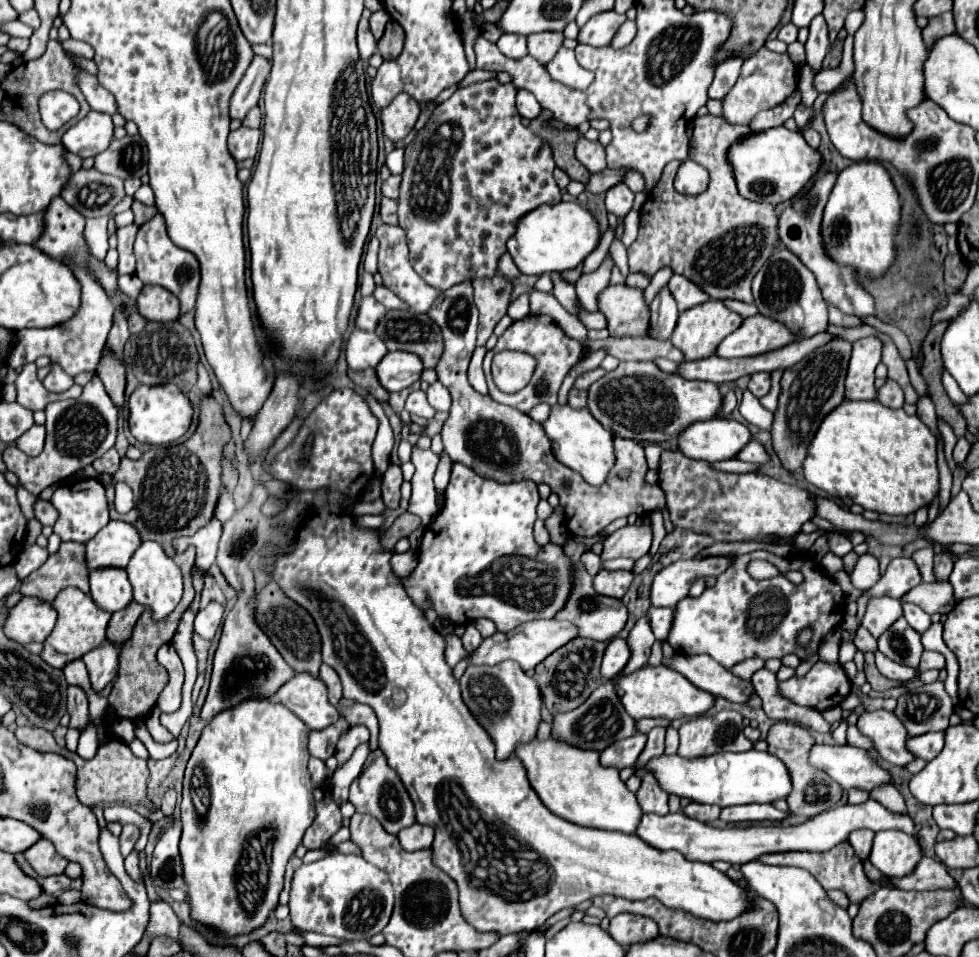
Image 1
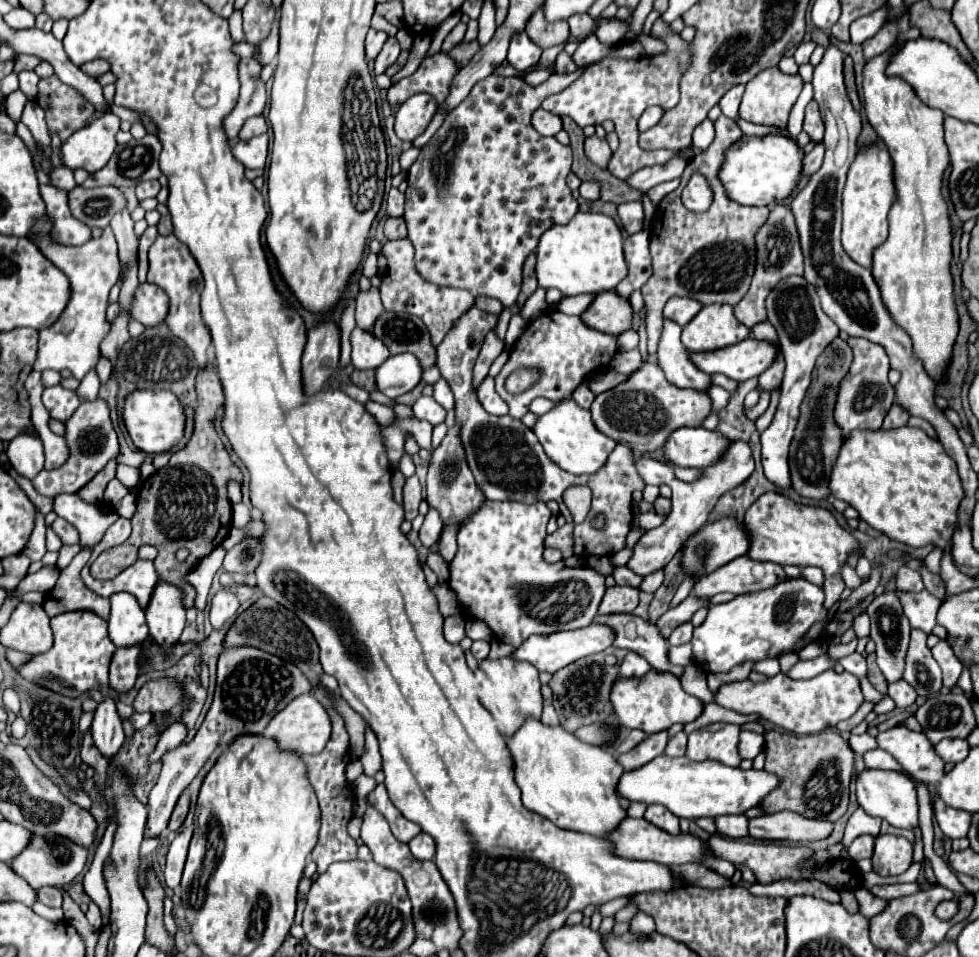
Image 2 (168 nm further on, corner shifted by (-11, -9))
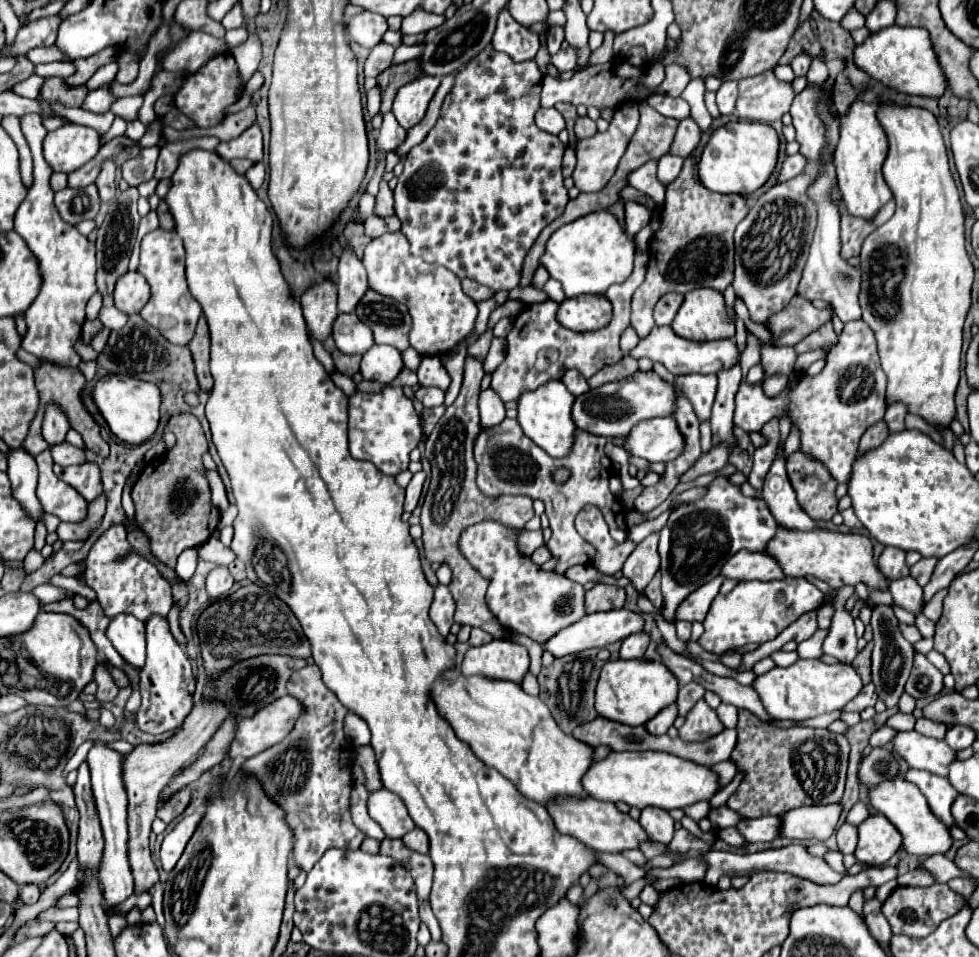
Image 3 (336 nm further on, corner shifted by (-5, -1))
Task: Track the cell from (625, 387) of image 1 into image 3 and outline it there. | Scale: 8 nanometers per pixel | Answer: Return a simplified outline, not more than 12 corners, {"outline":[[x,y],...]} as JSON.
{"outline":[[655,371],[589,389],[573,403],[577,429],[621,439],[669,417],[675,385]]}

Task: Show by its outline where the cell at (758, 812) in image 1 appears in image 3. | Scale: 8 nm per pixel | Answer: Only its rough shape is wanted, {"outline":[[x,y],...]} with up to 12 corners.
{"outline":[[841,805],[797,807],[779,815],[781,837],[825,841]]}

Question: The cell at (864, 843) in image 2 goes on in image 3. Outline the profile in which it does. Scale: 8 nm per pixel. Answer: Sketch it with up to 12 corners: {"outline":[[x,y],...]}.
{"outline":[[857,827],[837,829],[837,847],[843,855],[857,847]]}

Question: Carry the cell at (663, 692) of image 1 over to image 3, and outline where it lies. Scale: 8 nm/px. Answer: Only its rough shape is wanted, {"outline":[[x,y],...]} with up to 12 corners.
{"outline":[[607,661],[595,709],[645,725],[679,683],[659,661]]}

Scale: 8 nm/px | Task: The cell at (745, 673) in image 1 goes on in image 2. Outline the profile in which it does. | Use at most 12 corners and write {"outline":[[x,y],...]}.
{"outline":[[777,659],[759,661],[755,671],[763,675],[777,675]]}

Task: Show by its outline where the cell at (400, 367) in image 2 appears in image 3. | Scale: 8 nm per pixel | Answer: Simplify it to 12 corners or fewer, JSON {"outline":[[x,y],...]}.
{"outline":[[373,345],[361,375],[389,385],[405,367],[391,345]]}

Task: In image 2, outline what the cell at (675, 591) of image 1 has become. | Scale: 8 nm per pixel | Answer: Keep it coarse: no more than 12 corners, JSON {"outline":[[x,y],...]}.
{"outline":[[737,557],[697,581],[693,595],[713,597],[771,589],[781,565]]}

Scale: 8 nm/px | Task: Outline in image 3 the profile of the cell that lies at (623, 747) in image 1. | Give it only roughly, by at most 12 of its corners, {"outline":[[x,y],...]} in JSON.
{"outline":[[677,705],[645,723],[651,735],[665,735],[677,717]]}

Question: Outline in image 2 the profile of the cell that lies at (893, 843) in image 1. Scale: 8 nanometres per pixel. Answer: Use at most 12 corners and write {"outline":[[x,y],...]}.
{"outline":[[877,835],[871,855],[879,875],[909,869],[913,845],[905,837]]}

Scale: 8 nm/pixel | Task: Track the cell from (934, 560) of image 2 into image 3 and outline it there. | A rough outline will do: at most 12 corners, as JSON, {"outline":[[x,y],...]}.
{"outline":[[921,559],[911,575],[921,587],[929,583],[937,559]]}

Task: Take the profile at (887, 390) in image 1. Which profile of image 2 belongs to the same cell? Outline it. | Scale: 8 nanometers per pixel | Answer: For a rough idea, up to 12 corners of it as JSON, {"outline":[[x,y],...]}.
{"outline":[[893,405],[883,421],[883,429],[907,425],[909,413]]}

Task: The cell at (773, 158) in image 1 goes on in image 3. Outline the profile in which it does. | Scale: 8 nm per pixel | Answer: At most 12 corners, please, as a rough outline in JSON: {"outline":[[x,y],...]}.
{"outline":[[727,123],[701,153],[699,179],[751,195],[779,159],[771,125]]}

